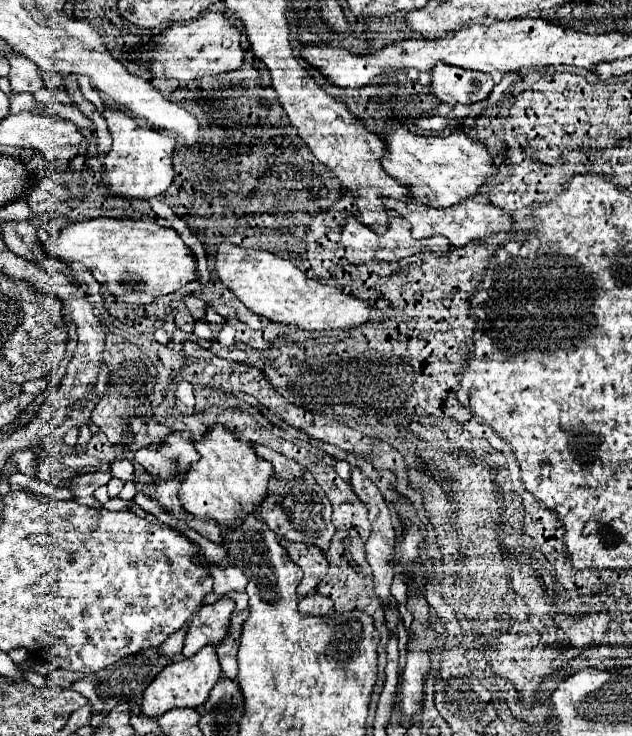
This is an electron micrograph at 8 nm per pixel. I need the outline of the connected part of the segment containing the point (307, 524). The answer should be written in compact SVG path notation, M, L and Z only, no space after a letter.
M253 444L253 450L269 460L273 464L273 476L269 480L269 492L265 500L261 502L261 508L257 508L257 516L269 524L269 528L279 534L281 538L293 540L293 542L305 542L305 544L315 544L321 550L327 550L335 526L331 524L331 504L321 490L321 486L315 482L315 478L295 460L289 460L287 456L277 454L275 450Z

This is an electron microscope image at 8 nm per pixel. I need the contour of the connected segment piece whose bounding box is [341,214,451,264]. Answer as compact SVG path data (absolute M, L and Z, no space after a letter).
M345 214L345 222L343 222L343 230L341 230L341 244L345 248L345 258L351 264L361 264L363 260L401 260L401 258L413 256L417 252L423 252L425 248L433 250L437 256L443 256L451 248L449 240L445 240L443 236L431 236L431 238L425 238L425 240L415 240L411 236L409 228L411 226L405 218L391 216L389 218L389 228L385 230L385 234L377 236L377 232L373 232L371 228L365 228L365 224L361 224L353 214Z

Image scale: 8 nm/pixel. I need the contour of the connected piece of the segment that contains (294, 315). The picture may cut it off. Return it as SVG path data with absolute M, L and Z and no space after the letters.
M221 242L215 254L215 270L219 274L219 280L251 312L265 316L273 322L293 324L301 330L333 330L333 328L353 328L369 320L383 320L377 308L357 300L355 296L343 294L335 286L327 286L305 276L295 264L271 252Z

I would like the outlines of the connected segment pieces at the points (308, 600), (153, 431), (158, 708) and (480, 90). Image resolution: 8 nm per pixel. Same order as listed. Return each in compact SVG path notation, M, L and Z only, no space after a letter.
M309 594L309 596L303 596L301 602L299 602L299 610L303 614L311 614L311 616L325 616L333 610L333 602L321 594Z
M150 419L147 423L147 436L157 445L161 444L165 440L165 436L169 436L169 434L171 434L171 430L161 426L161 424L157 424L155 420Z
M207 644L195 656L183 658L179 662L171 662L169 666L165 666L161 670L161 674L155 676L155 680L143 692L141 712L149 718L159 718L171 708L185 708L185 706L187 708L197 708L197 706L205 704L211 688L217 684L219 678L221 678L221 666L219 666L219 660L217 660L215 646Z
M435 64L431 88L435 98L447 104L471 104L485 100L493 90L493 80L477 80L477 76L465 76L467 70L451 70L451 64Z

